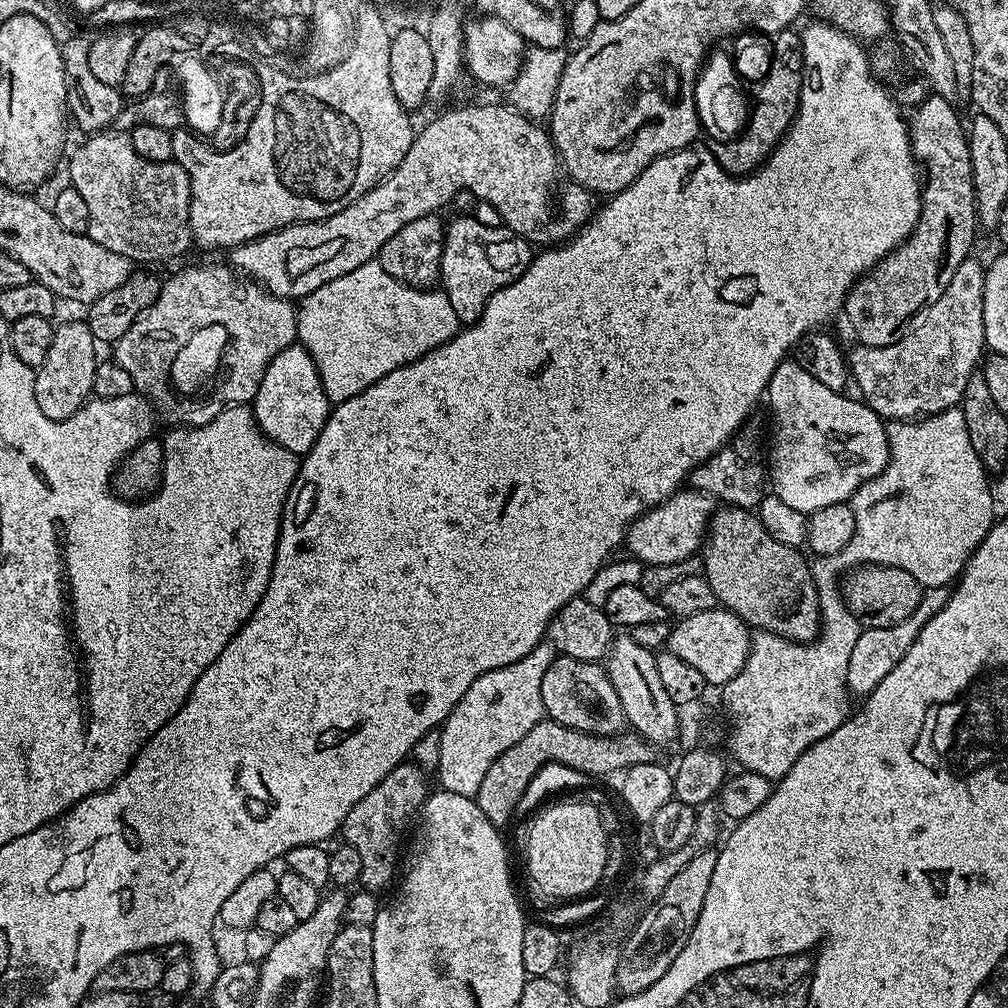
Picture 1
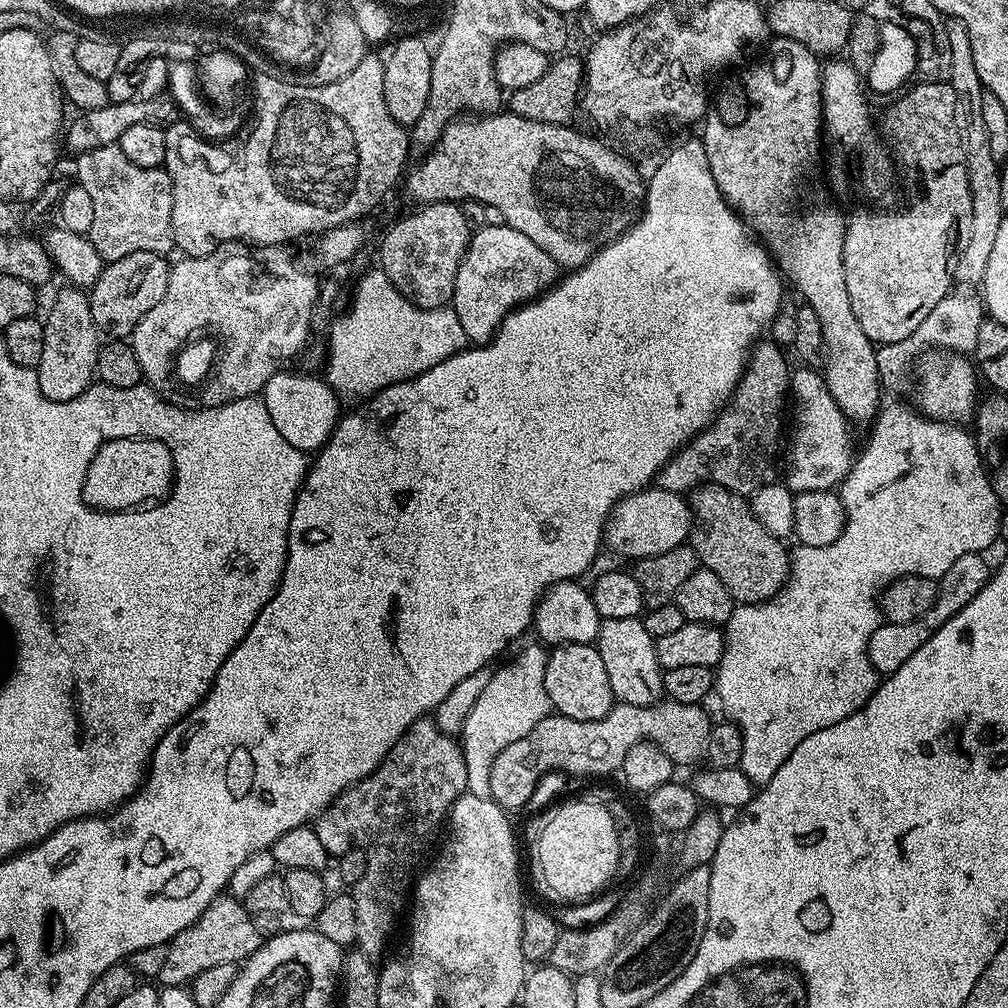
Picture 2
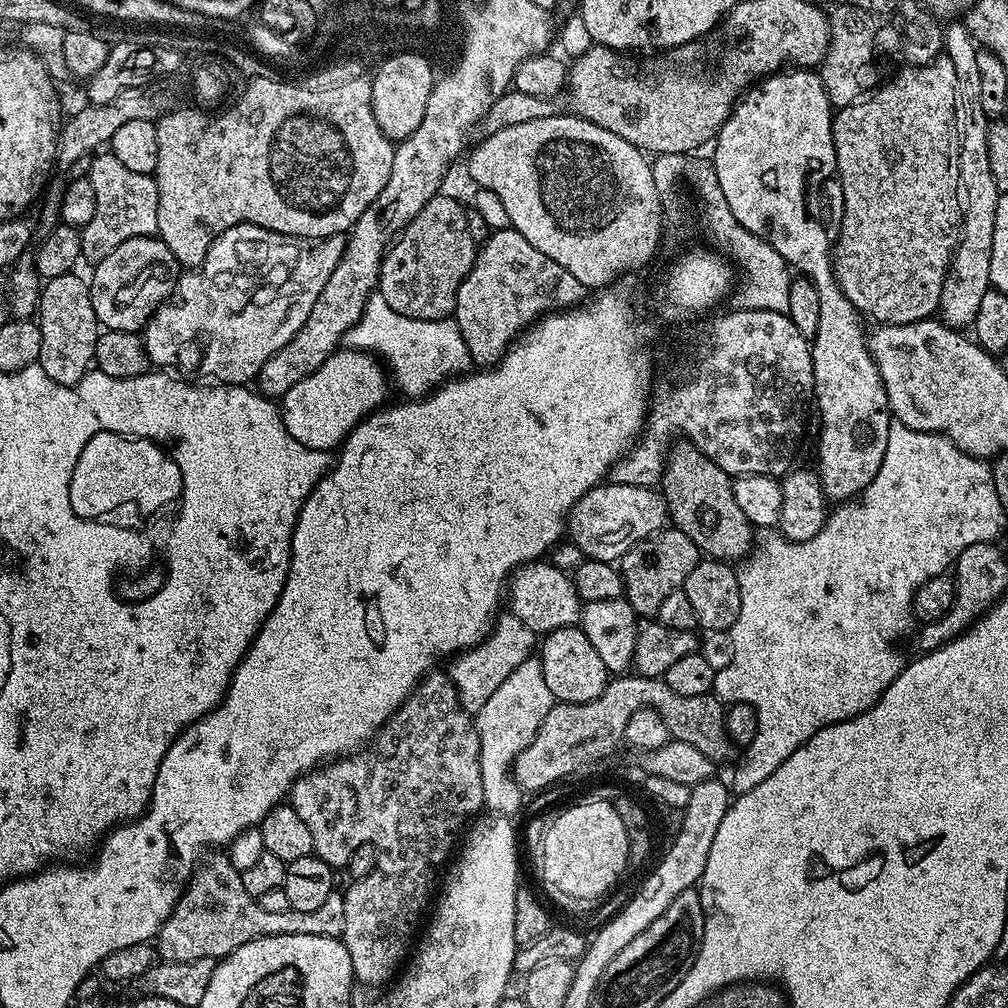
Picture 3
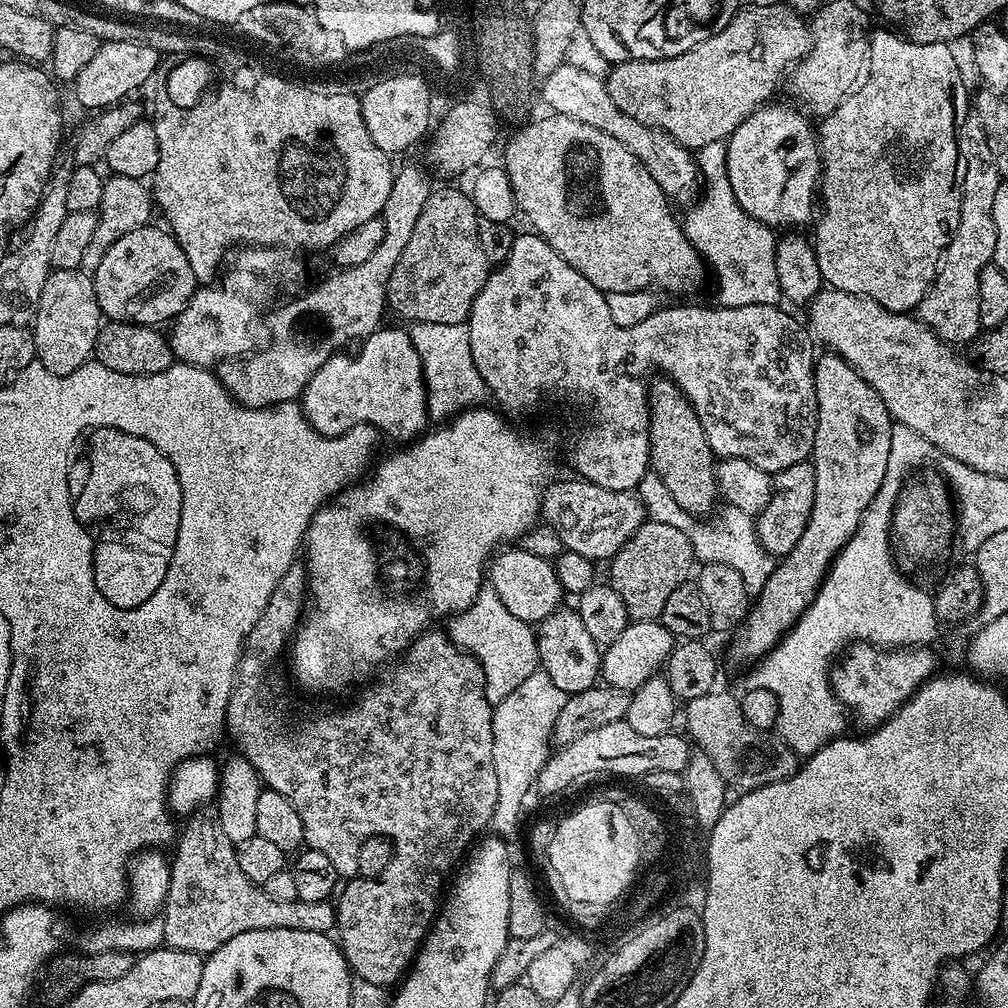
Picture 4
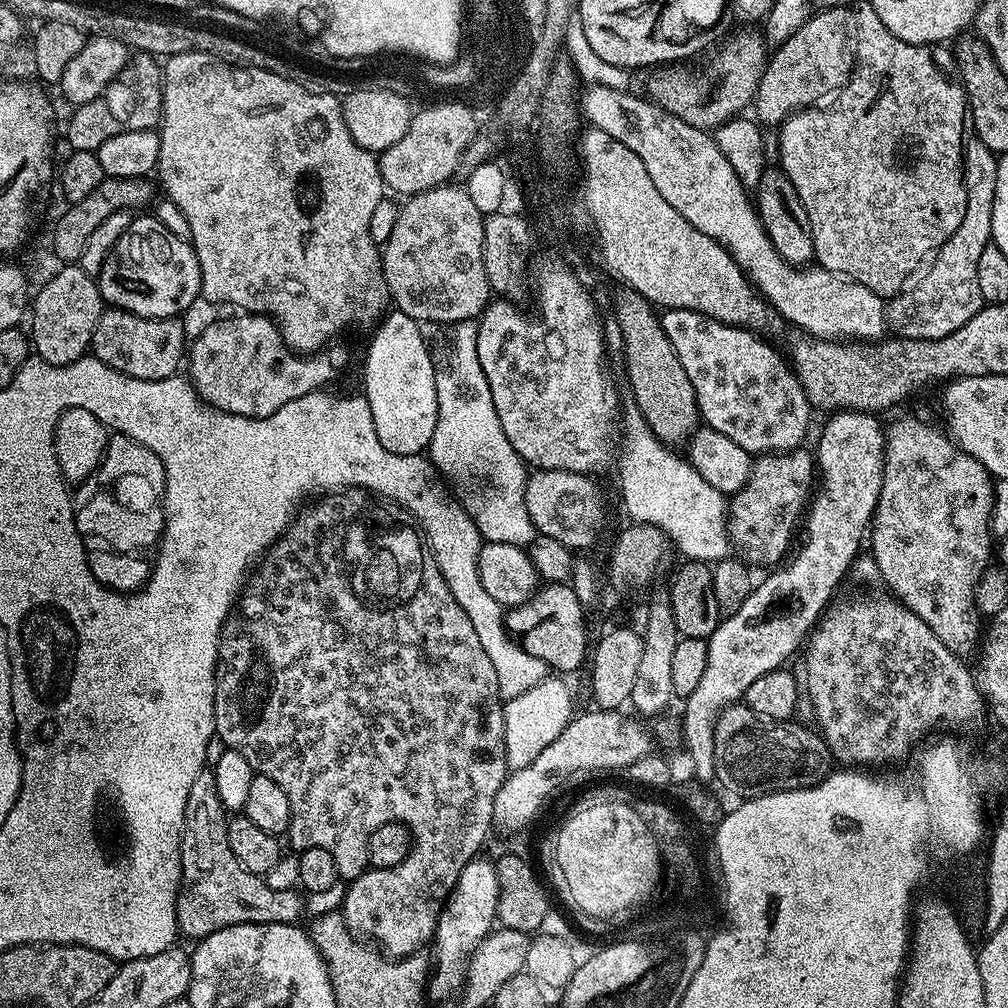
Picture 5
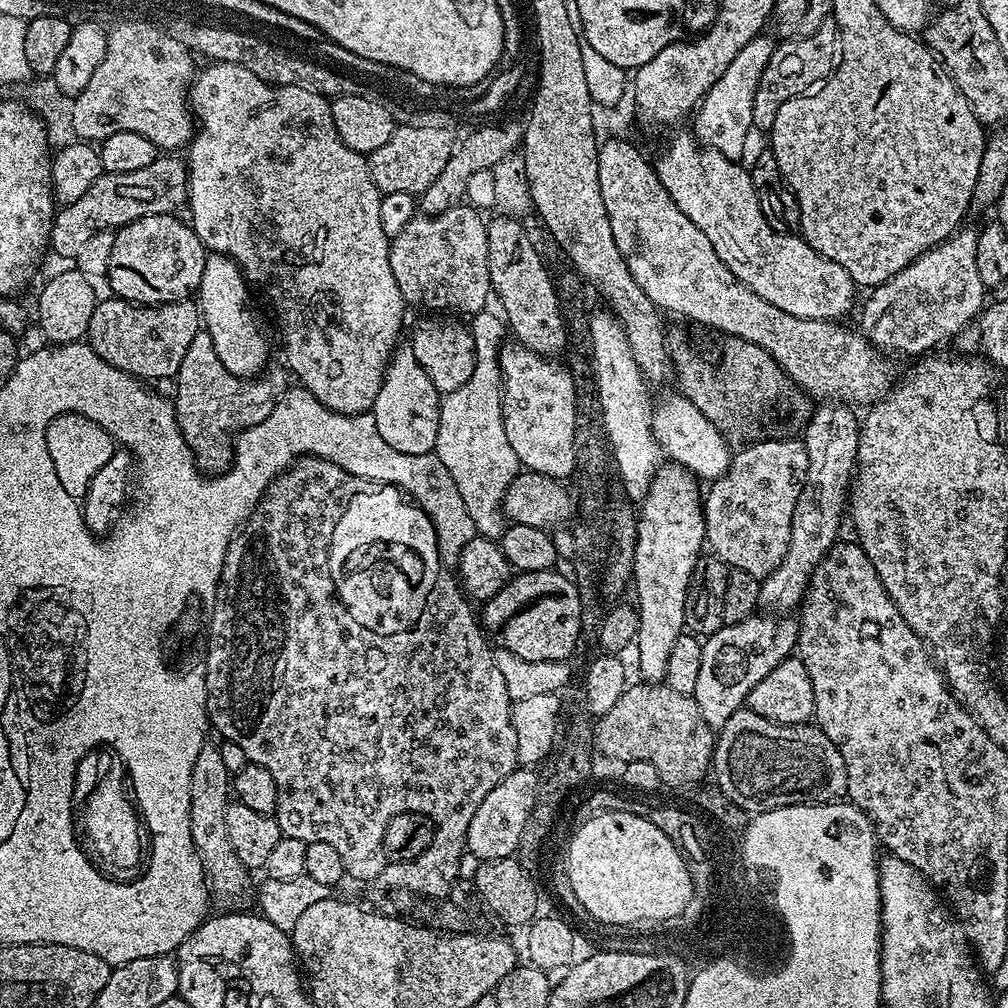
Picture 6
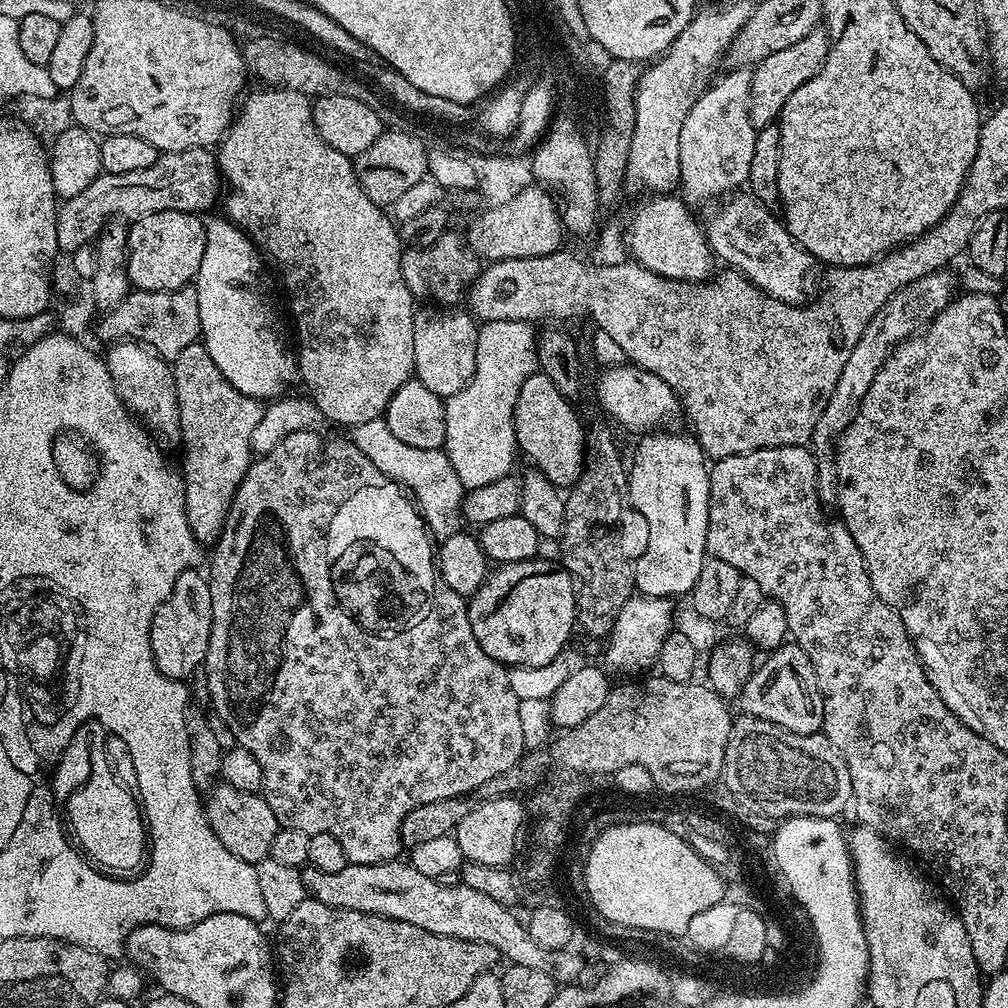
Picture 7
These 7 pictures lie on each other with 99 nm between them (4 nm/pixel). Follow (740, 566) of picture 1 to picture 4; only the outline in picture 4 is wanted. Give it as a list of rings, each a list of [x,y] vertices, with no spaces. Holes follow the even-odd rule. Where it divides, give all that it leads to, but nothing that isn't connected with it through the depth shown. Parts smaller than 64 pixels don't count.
[[[659,379],[648,384],[648,455],[651,471],[662,478],[666,490],[670,490],[672,497],[685,508],[711,509],[718,500],[717,457],[710,450],[710,442],[706,442],[706,434],[702,430],[702,422],[698,422],[698,414],[694,414],[694,406],[690,406],[680,387],[670,379]]]

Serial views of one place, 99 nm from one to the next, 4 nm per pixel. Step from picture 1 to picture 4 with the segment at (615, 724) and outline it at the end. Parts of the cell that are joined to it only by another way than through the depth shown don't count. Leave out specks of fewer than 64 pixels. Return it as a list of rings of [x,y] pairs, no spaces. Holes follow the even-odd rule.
[[[561,606],[550,613],[545,620],[541,620],[536,628],[536,645],[543,671],[550,674],[558,690],[571,694],[597,687],[602,676],[600,670],[602,648],[590,636],[576,610]]]

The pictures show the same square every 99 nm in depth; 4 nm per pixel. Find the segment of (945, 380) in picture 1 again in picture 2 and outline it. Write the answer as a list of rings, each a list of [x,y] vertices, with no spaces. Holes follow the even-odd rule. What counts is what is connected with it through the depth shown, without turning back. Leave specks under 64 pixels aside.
[[[953,290],[948,292],[946,298],[942,298],[942,302],[938,302],[938,306],[934,306],[934,310],[930,310],[930,314],[926,314],[926,318],[920,323],[918,330],[914,330],[914,334],[910,334],[910,338],[877,347],[876,366],[880,375],[880,383],[887,391],[889,388],[890,391],[896,392],[903,386],[904,379],[907,376],[909,379],[913,362],[925,350],[947,350],[957,354],[975,353],[978,330],[986,318],[986,309],[983,299],[977,293],[975,296],[972,292],[975,291]]]

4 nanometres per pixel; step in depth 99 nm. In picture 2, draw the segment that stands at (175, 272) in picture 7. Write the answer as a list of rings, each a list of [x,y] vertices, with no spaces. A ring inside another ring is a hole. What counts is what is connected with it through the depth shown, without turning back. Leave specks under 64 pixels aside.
[[[138,250],[138,254],[126,254],[126,258],[109,260],[100,271],[100,277],[90,289],[88,301],[94,314],[94,322],[101,333],[109,332],[112,338],[131,337],[132,331],[146,314],[162,302],[166,294],[169,261],[161,253]]]

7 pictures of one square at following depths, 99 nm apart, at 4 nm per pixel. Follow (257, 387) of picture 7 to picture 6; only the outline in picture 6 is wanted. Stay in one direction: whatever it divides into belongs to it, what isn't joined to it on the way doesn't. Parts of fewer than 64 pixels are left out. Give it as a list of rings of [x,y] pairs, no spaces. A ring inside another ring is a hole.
[[[212,254],[204,261],[202,282],[198,293],[198,307],[202,317],[203,331],[210,334],[214,350],[230,370],[230,374],[245,378],[255,378],[269,367],[268,336],[252,309],[250,285],[244,273],[228,256]]]

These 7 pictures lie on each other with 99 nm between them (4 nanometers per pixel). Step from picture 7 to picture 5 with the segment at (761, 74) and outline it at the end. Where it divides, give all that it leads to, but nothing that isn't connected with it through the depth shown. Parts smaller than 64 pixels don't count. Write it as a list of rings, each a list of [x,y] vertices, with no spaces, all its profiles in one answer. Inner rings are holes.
[[[825,8],[809,15],[808,20],[786,42],[779,45],[765,63],[754,101],[755,119],[761,125],[779,126],[795,112],[813,107],[823,96],[831,97],[848,83],[850,75],[850,16],[843,8]]]

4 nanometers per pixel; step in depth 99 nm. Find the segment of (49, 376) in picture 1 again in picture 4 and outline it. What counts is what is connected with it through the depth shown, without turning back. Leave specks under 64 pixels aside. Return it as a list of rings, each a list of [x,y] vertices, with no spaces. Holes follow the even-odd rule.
[[[57,268],[48,275],[31,330],[36,343],[36,360],[46,366],[50,374],[65,376],[93,359],[101,327],[102,313],[89,273],[79,268]]]

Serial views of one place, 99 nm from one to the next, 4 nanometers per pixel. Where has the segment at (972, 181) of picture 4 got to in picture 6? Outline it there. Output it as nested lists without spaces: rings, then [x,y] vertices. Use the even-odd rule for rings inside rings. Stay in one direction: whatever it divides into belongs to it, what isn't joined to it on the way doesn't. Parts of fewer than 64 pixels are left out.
[[[964,226],[953,232],[948,239],[928,252],[923,252],[914,263],[906,266],[898,274],[894,274],[894,278],[890,278],[867,293],[868,301],[864,304],[864,313],[860,316],[858,328],[874,347],[885,354],[895,354],[897,357],[920,358],[939,349],[936,347],[943,340],[948,340],[951,336],[952,339],[959,337],[960,333],[979,317],[986,304],[986,299],[984,300],[986,289],[982,278],[978,278],[977,229],[968,227]]]

